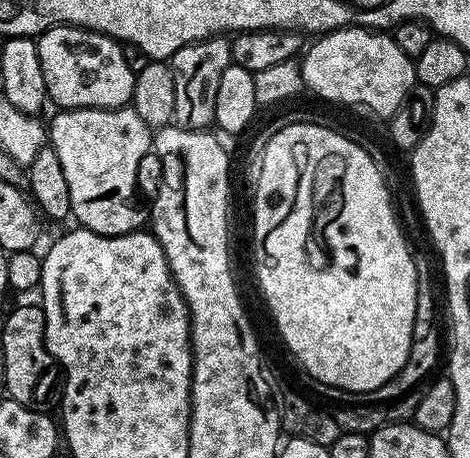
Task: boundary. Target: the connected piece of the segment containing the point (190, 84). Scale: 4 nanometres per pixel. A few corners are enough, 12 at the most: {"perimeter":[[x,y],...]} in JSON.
{"perimeter":[[223,35],[182,46],[171,58],[174,120],[208,130],[218,82],[232,65]]}

